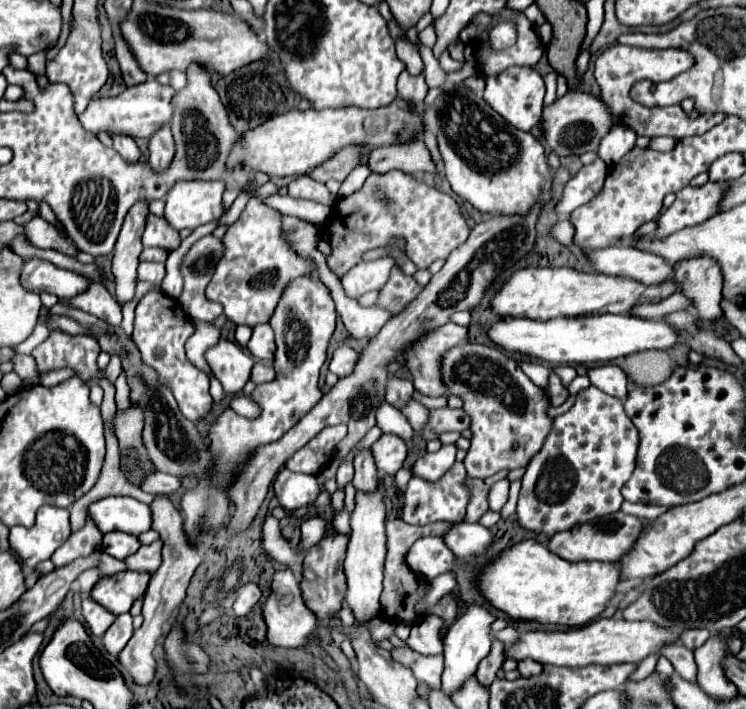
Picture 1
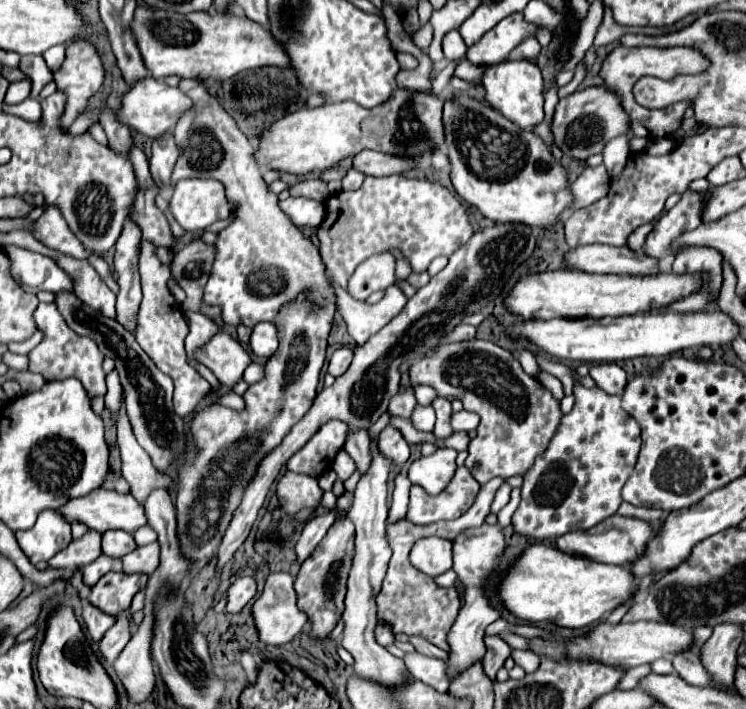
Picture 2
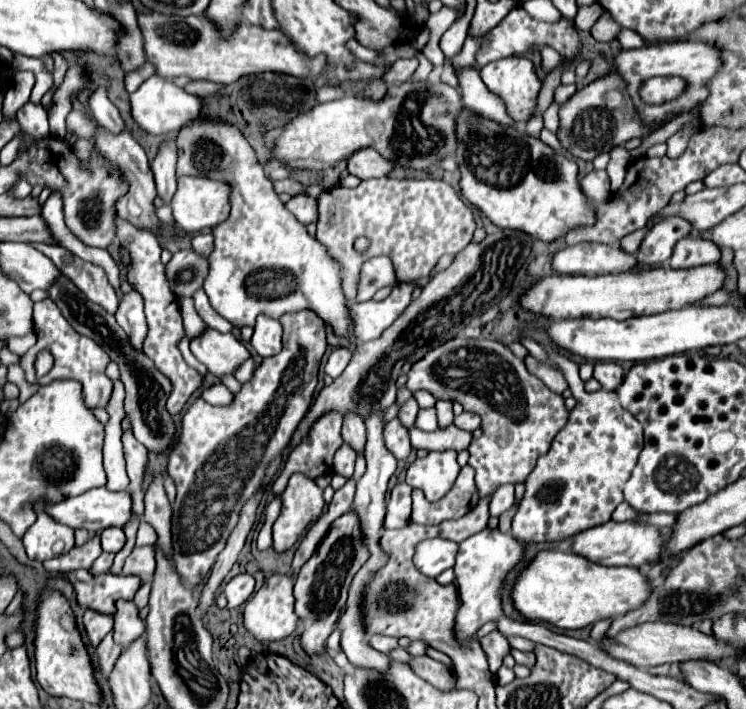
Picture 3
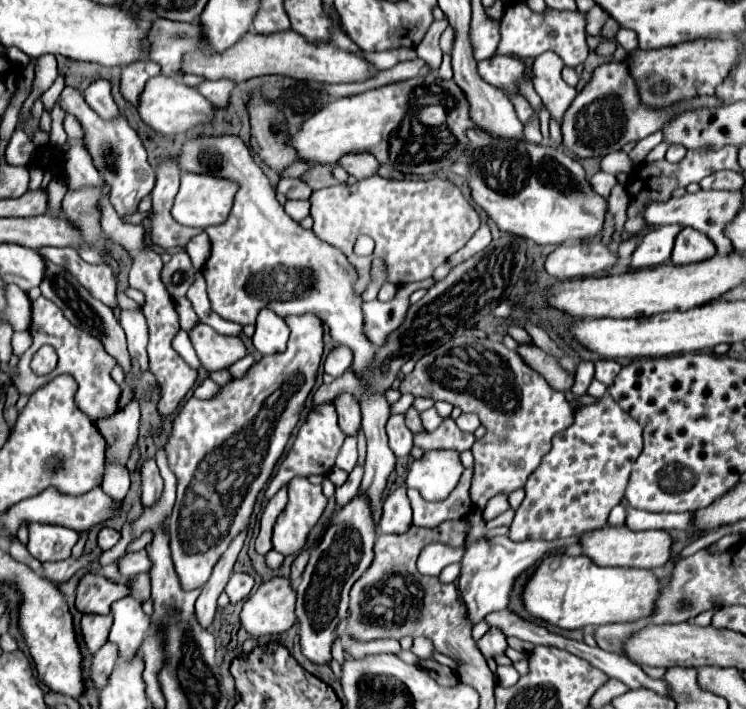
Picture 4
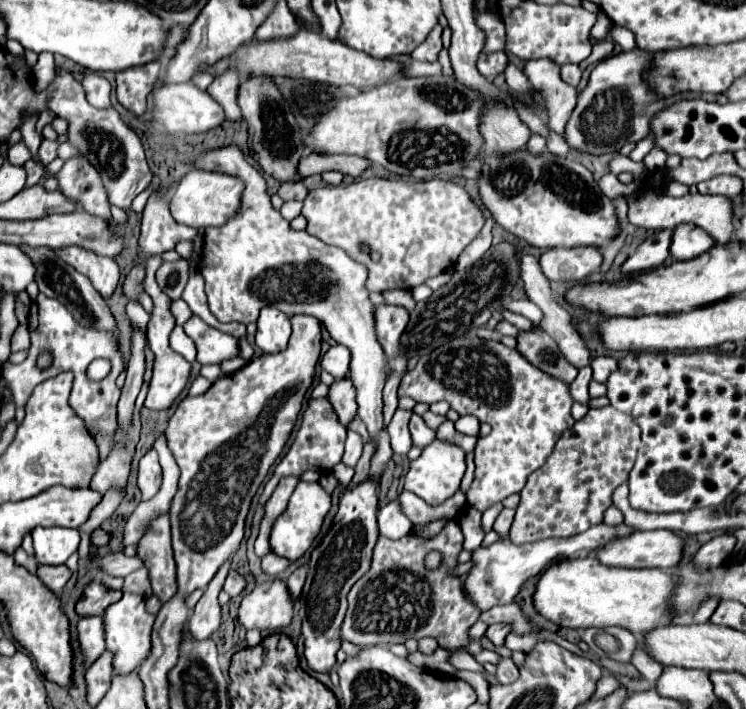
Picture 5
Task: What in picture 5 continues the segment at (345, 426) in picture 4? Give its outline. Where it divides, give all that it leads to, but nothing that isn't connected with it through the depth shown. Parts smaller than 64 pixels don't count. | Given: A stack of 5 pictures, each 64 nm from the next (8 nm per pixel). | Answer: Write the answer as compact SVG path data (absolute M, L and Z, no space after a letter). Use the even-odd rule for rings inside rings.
M348 378L336 380L336 382L330 386L328 400L330 400L330 404L334 406L340 424L344 424L344 426L348 428L348 424L356 418L356 410L358 410L352 382L350 382Z

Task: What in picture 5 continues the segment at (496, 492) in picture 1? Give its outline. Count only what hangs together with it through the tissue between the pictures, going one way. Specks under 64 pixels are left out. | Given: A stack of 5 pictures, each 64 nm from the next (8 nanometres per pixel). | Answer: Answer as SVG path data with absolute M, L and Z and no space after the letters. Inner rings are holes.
M498 502L498 504L492 504L492 506L484 512L484 516L482 516L482 528L484 528L484 532L490 532L490 530L492 530L492 524L494 524L496 516L498 516L502 510L504 510L504 506L502 506L502 502Z

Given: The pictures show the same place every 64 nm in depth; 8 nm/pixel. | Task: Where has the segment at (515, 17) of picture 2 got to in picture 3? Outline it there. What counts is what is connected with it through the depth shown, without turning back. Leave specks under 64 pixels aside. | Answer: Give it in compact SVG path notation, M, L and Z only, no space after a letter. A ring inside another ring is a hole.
M514 8L498 26L494 26L490 30L490 34L486 36L484 44L480 46L478 54L476 54L476 64L478 66L484 66L484 64L490 64L494 60L502 60L502 58L508 58L508 56L520 56L520 54L526 54L530 48L544 48L544 46L552 46L556 52L560 52L562 56L566 58L576 58L580 54L580 38L578 38L578 32L574 28L574 22L572 20L566 20L562 18L560 22L556 24L548 24L548 22L538 22L534 18L528 16L526 10L522 8Z

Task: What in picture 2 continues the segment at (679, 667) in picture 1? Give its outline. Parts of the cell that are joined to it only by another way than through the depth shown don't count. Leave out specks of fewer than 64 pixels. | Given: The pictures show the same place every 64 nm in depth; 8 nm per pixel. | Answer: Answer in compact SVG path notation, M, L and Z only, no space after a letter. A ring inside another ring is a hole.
M694 650L678 652L674 656L674 662L672 664L674 664L678 676L682 680L686 680L688 684L694 684L694 686L710 686L710 682L708 682L710 674L702 668L700 656Z

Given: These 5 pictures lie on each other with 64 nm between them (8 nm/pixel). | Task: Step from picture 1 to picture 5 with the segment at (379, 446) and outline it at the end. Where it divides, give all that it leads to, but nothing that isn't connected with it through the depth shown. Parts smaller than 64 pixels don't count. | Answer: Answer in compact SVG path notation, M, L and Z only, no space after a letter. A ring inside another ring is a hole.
M396 410L392 422L386 426L388 434L390 434L390 442L392 442L392 450L400 456L408 454L408 450L412 448L412 438L410 438L410 430L408 430L408 422L410 422L410 410Z

